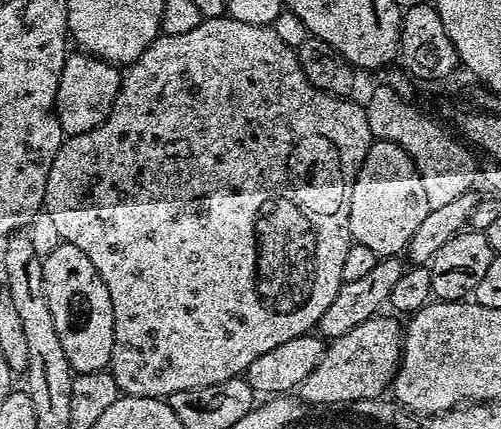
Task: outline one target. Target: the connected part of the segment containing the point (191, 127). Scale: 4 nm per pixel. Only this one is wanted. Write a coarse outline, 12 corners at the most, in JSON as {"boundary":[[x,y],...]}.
{"boundary":[[275,26],[159,34],[42,210],[121,392],[343,285],[367,113]]}

